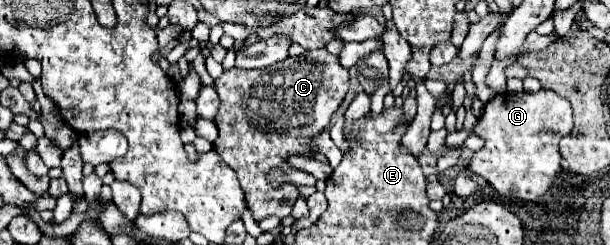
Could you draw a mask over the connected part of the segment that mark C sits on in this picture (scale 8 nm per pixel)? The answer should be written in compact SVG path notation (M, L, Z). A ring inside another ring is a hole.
M325 49L309 51L303 59L287 57L285 61L267 69L237 69L235 87L215 87L221 97L221 109L217 111L215 125L219 137L215 151L237 173L241 189L245 193L247 207L253 211L255 221L277 215L287 217L299 197L297 187L285 185L273 189L267 185L267 173L271 167L289 169L285 157L291 153L309 155L311 135L323 131L329 125L331 115L341 105L349 89L349 73L341 67L339 57Z

